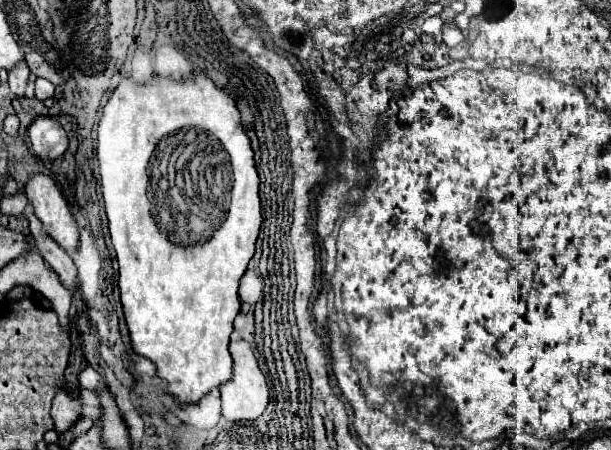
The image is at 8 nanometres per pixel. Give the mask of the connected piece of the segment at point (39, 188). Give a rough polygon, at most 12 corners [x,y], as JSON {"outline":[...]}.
{"outline":[[32,173],[24,193],[46,233],[78,249],[80,229],[56,181]]}

